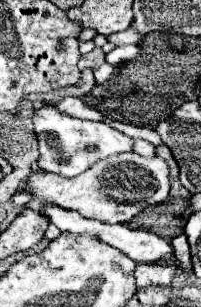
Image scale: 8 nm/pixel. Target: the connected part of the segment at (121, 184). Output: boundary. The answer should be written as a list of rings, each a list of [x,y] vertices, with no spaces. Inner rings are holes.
[[[135,152],[107,158],[91,166],[79,176],[67,178],[51,172],[33,172],[25,184],[25,190],[33,192],[27,208],[41,212],[41,202],[53,202],[57,206],[77,210],[85,218],[95,218],[111,224],[129,222],[141,212],[141,206],[153,206],[169,198],[169,170],[161,158],[143,158]]]

